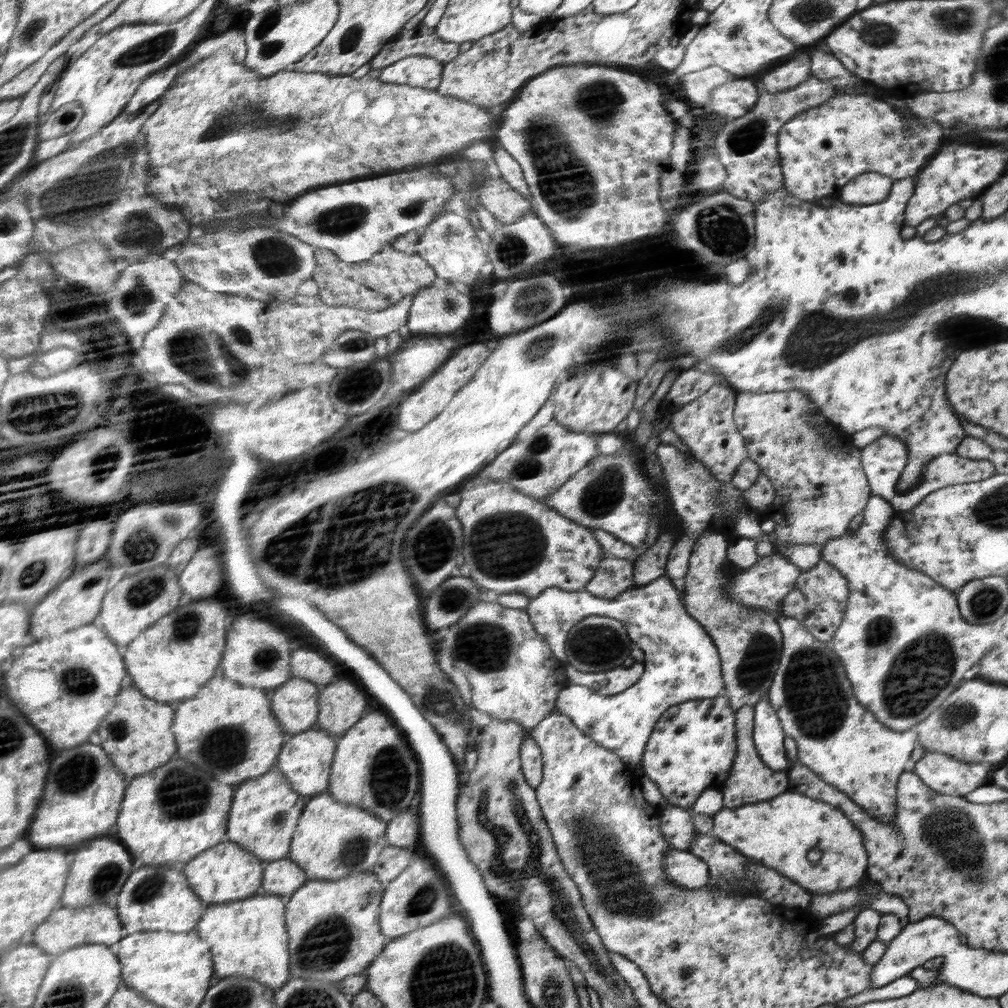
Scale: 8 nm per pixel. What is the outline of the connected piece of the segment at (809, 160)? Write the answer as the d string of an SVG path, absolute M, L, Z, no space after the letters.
M844 94L832 96L824 104L808 111L800 112L779 132L779 154L782 160L784 187L788 197L795 201L814 201L824 197L836 196L844 184L866 172L884 173L894 180L916 176L932 160L932 156L943 148L946 142L946 131L934 117L916 116L911 111L891 105L878 99L876 94Z

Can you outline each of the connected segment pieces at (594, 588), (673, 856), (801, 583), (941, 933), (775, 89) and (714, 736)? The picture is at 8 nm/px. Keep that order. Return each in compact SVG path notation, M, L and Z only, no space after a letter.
M604 554L594 578L586 584L586 591L600 598L616 598L634 584L634 568L630 558L616 558Z
M668 849L664 857L664 878L686 890L702 888L712 879L707 861L690 851L678 849Z
M820 560L814 568L800 573L794 588L782 602L782 611L786 617L795 619L804 628L808 628L812 636L827 643L842 621L848 602L848 591L846 578L834 566Z
M932 916L928 919L918 920L918 922L909 922L902 928L900 934L888 943L882 959L873 965L869 986L877 989L894 983L898 978L908 975L914 968L923 966L926 960L951 955L958 946L960 946L958 929L942 918Z
M796 52L790 60L786 60L772 68L762 76L759 87L768 93L780 93L796 87L811 75L811 56L806 52Z
M716 696L710 699L687 700L664 711L654 727L643 753L643 774L658 786L668 804L688 809L708 787L722 790L731 774L736 751L735 710L728 704L728 698Z

